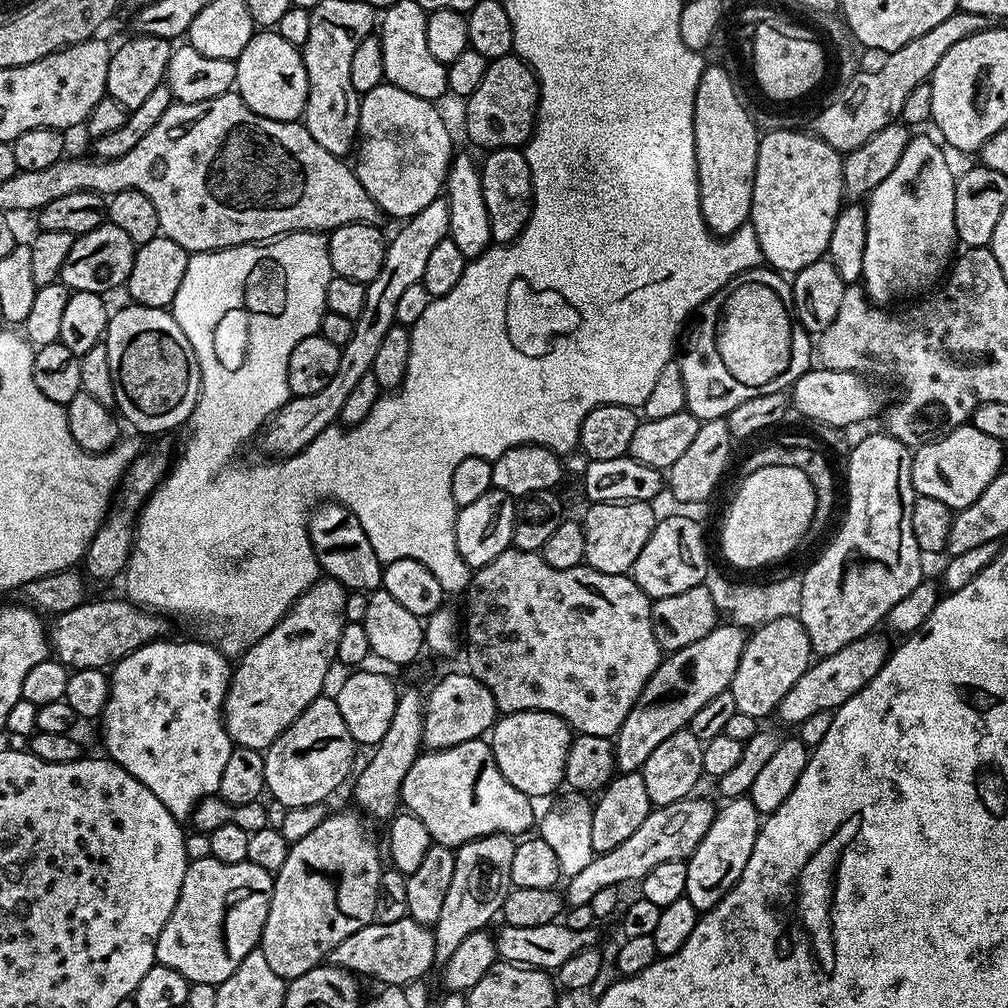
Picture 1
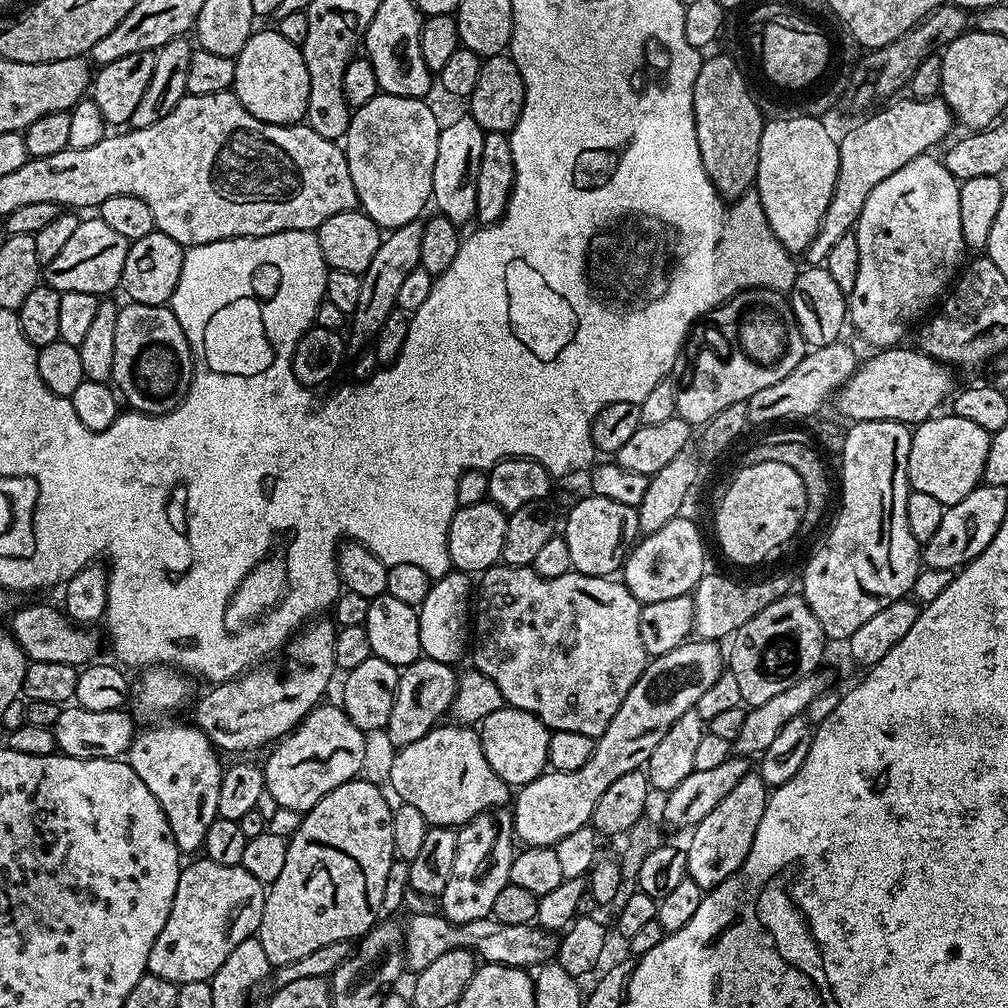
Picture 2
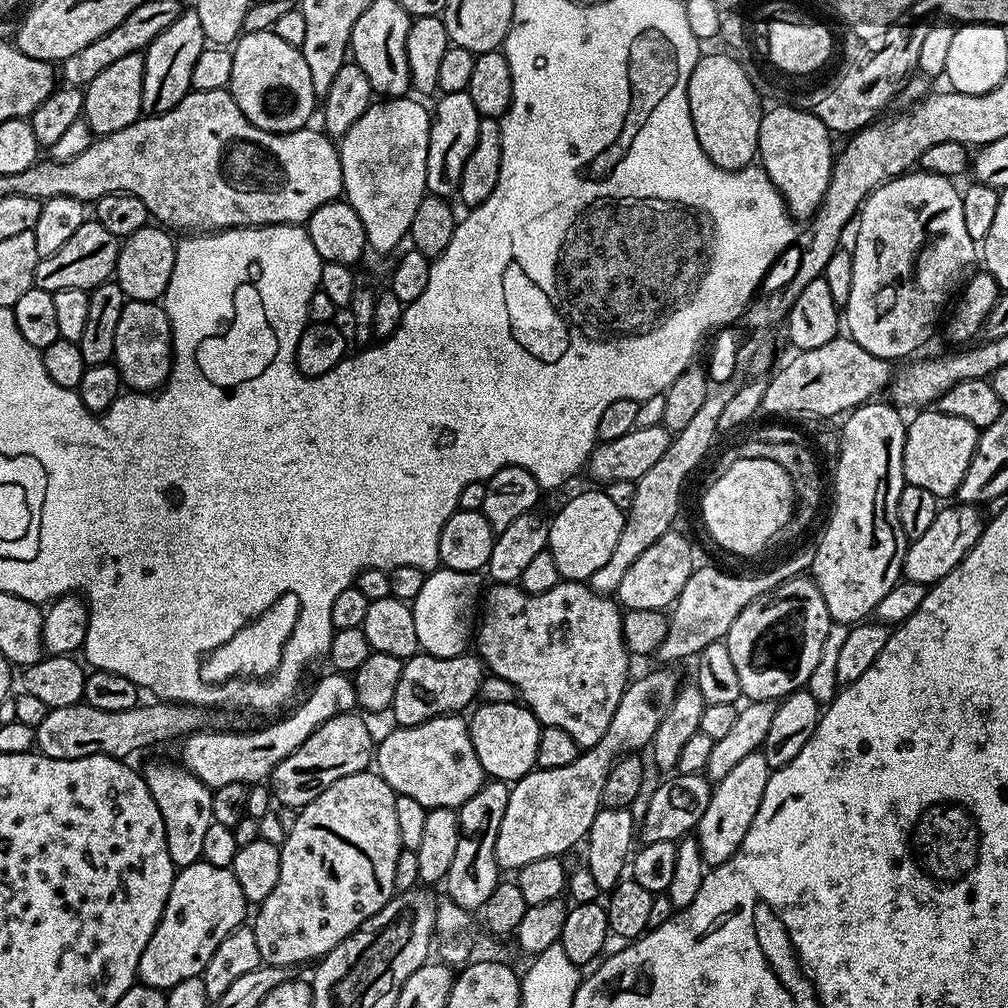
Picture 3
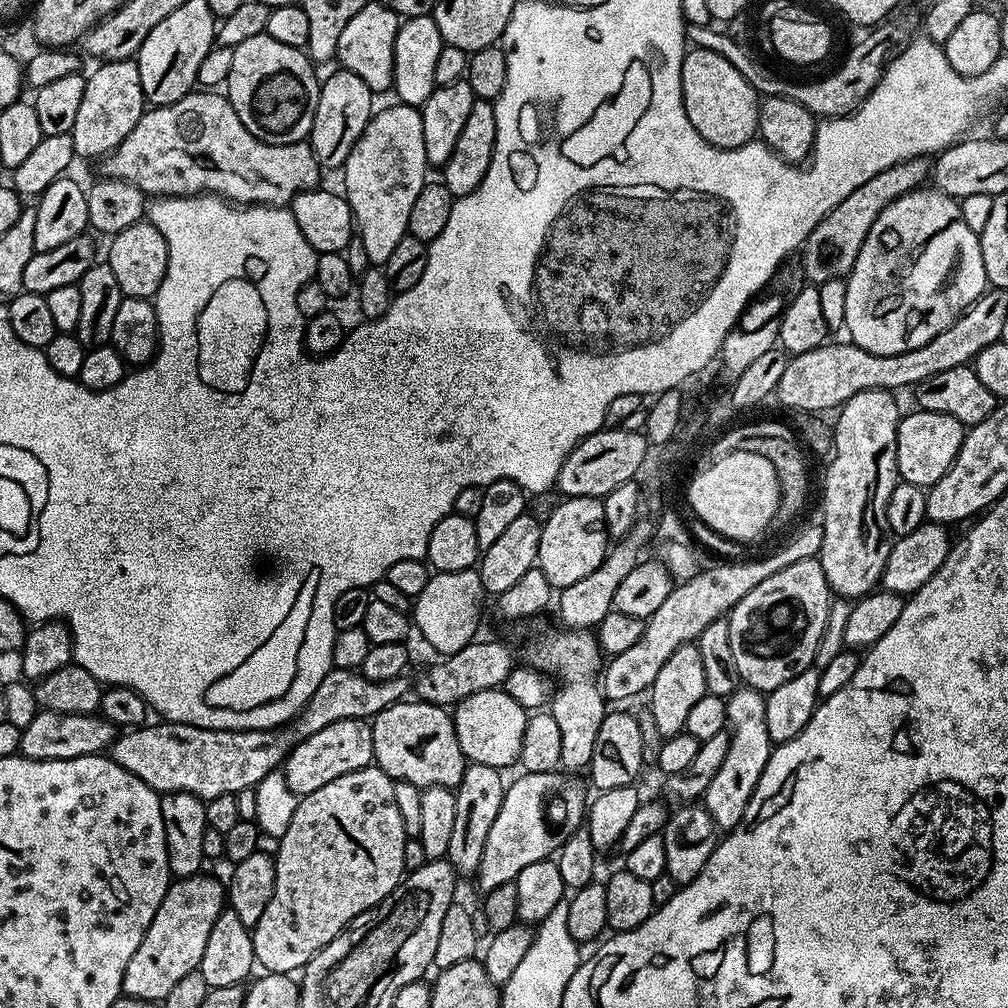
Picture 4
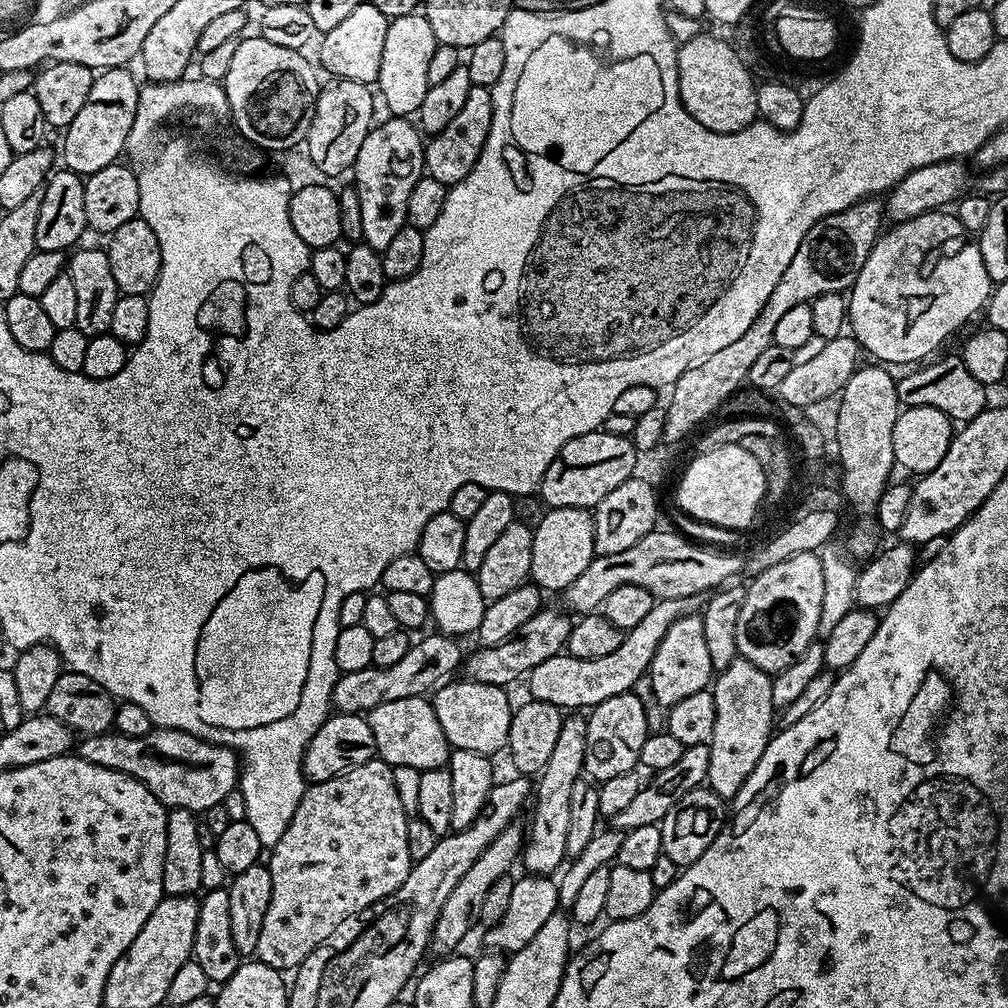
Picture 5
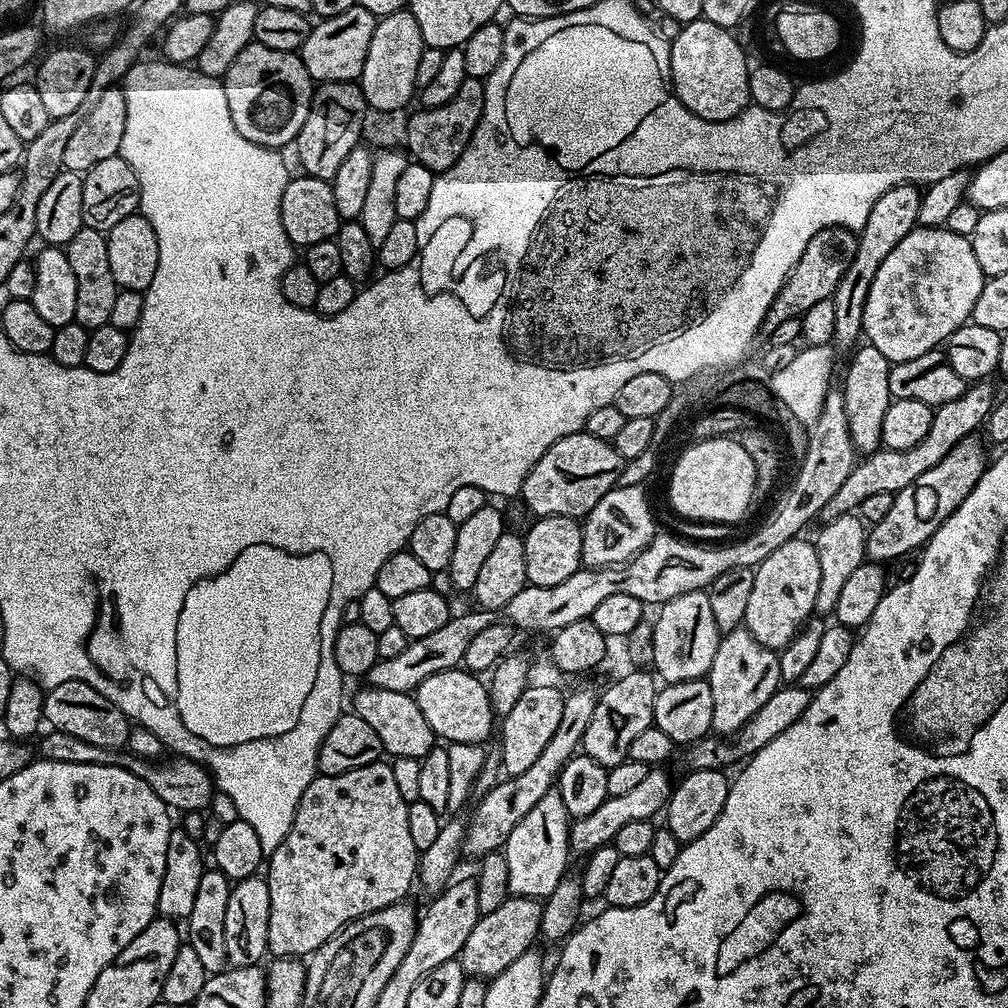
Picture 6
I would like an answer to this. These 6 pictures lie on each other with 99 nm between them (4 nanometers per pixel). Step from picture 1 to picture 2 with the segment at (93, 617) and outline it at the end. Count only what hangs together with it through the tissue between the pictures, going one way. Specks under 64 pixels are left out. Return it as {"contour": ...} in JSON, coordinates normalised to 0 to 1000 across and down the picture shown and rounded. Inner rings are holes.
{"contour":[[[25,598],[12,608],[10,612],[10,626],[29,656],[65,657],[66,659],[83,661],[96,654],[95,646],[99,643],[99,635],[101,639],[100,628],[98,631],[95,625],[92,625],[90,622],[72,619],[59,602],[51,603],[48,599],[27,599]]]}

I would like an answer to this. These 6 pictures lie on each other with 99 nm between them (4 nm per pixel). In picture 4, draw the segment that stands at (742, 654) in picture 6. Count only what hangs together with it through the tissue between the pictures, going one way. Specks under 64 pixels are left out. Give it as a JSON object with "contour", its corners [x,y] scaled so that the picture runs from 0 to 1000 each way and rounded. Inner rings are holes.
{"contour":[[[741,681],[734,682],[728,689],[721,691],[724,729],[720,752],[716,752],[712,768],[708,768],[696,791],[696,800],[704,812],[708,812],[711,822],[725,823],[739,813],[740,800],[748,788],[748,780],[752,780],[752,772],[756,772],[756,764],[760,764],[768,739],[760,724],[759,693],[759,688]]]}

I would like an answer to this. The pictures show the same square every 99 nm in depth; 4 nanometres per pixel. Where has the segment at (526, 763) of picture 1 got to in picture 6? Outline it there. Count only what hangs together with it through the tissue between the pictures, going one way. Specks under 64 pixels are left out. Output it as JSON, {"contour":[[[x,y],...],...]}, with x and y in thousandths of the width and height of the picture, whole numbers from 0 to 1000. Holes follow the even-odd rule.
{"contour":[[[456,661],[438,665],[435,669],[427,669],[423,677],[413,682],[411,689],[415,696],[415,704],[419,704],[423,716],[427,716],[429,725],[438,735],[450,738],[480,738],[487,726],[489,729],[490,707],[484,691],[484,680],[475,670]]]}

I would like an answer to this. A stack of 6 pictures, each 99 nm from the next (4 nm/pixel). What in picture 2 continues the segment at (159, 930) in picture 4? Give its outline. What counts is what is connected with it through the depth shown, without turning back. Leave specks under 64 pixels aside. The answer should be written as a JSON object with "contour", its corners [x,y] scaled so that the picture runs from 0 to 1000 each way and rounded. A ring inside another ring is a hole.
{"contour":[[[205,851],[194,852],[198,853],[191,857],[184,856],[179,862],[169,911],[165,911],[165,919],[161,919],[161,927],[157,927],[147,951],[147,963],[177,978],[197,972],[209,973],[216,958],[220,958],[220,954],[224,954],[226,947],[232,943],[232,938],[257,926],[264,888],[263,878],[258,877],[256,871],[252,871],[243,861],[216,858]]]}

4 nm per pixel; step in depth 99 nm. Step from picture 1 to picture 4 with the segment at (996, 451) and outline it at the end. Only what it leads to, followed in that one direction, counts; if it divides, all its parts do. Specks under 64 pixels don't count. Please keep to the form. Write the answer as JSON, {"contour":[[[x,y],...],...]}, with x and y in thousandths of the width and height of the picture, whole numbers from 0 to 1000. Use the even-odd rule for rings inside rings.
{"contour":[[[915,409],[894,412],[893,422],[889,428],[889,467],[892,475],[898,480],[906,480],[918,486],[931,479],[935,470],[942,466],[946,454],[956,438],[957,422],[942,411]]]}

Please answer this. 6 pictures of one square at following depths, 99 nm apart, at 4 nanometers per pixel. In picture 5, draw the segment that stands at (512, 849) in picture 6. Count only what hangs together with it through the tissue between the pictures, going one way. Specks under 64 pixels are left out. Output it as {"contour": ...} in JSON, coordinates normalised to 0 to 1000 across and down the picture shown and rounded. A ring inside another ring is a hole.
{"contour":[[[578,709],[566,710],[561,713],[558,724],[554,724],[554,736],[550,739],[550,748],[546,748],[546,756],[542,756],[539,766],[535,767],[530,778],[532,811],[528,813],[526,832],[518,841],[518,857],[520,853],[521,859],[524,860],[521,862],[533,869],[551,866],[551,861],[555,862],[562,853],[562,826],[565,819],[565,784],[569,784],[569,776],[576,773],[579,766],[583,719]]]}

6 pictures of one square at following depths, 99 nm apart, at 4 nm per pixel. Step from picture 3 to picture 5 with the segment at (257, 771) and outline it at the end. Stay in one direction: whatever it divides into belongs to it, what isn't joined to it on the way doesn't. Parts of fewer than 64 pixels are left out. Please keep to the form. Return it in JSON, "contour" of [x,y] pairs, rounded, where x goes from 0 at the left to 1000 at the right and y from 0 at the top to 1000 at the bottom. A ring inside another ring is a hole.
{"contour":[[[432,629],[414,634],[407,645],[392,661],[364,663],[334,670],[329,686],[329,702],[337,708],[364,708],[379,696],[391,696],[395,692],[421,690],[428,688],[438,677],[449,670],[448,666],[458,659],[458,647],[449,632]],[[152,721],[140,730],[120,730],[108,724],[95,730],[83,730],[80,735],[77,743],[80,754],[131,770],[146,780],[168,804],[184,802],[202,808],[206,802],[221,798],[224,790],[236,782],[240,762],[231,743],[209,738],[176,722]]]}

